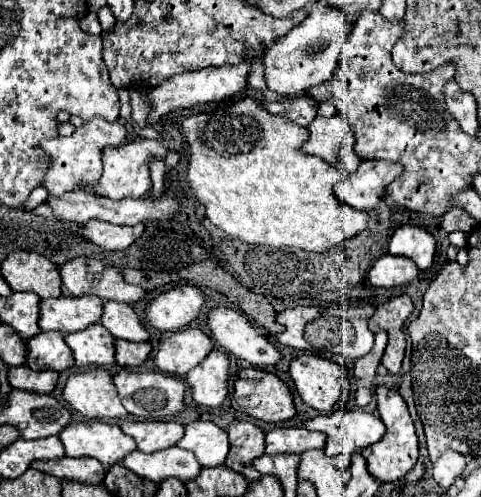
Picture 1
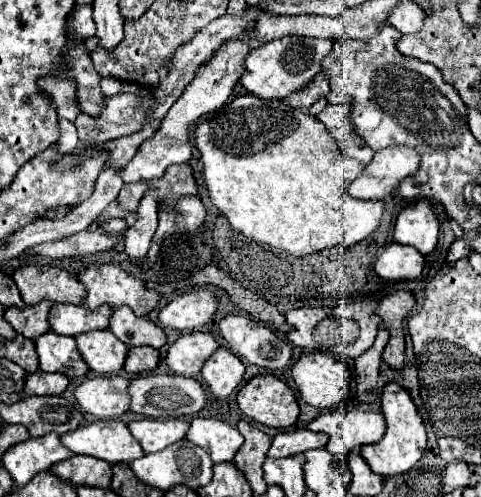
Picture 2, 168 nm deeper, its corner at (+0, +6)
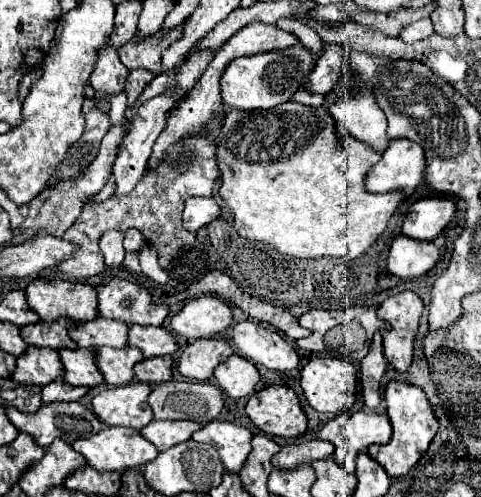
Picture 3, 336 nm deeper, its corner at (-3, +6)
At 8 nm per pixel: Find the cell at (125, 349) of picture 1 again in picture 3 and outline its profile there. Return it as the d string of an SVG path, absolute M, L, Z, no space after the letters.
M162 355L162 357L150 357L134 365L134 373L138 381L144 383L164 383L172 377L172 357Z

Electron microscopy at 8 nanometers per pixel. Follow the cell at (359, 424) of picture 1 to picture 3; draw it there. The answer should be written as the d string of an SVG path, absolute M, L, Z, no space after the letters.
M356 411L350 415L346 425L342 425L342 415L334 417L320 429L316 437L334 445L334 455L340 465L354 465L360 451L368 449L372 443L388 443L390 435L392 427L388 417Z

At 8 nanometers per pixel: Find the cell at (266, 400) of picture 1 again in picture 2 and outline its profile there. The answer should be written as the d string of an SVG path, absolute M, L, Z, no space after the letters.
M273 375L253 377L237 395L239 409L253 421L285 429L299 417L299 405L293 391Z

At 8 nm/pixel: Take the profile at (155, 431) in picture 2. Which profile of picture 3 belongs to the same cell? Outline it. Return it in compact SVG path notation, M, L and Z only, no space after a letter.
M150 421L146 427L142 427L142 437L148 439L150 443L156 445L158 451L166 451L168 447L188 441L190 435L198 429L200 425L194 421Z

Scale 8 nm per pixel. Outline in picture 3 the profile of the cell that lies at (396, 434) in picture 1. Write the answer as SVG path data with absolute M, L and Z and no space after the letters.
M392 381L392 383L386 385L384 399L386 399L386 409L388 409L388 417L390 417L394 433L392 433L392 439L386 445L372 445L368 449L368 455L374 461L378 461L390 477L402 477L418 463L418 459L430 447L430 441L432 441L432 437L436 435L436 429L438 429L438 421L434 417L434 411L430 407L428 399L426 399L424 391L416 385Z

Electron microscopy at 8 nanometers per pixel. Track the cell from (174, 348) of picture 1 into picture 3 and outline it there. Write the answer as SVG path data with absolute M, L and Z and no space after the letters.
M196 339L180 355L176 369L188 379L208 381L216 365L228 359L232 353L232 347L222 339Z

